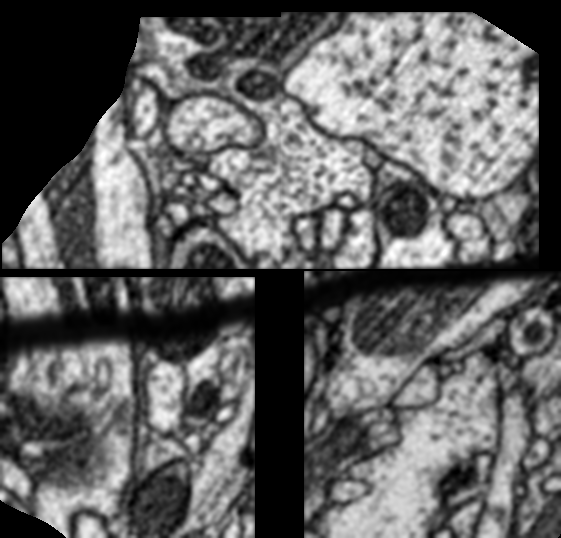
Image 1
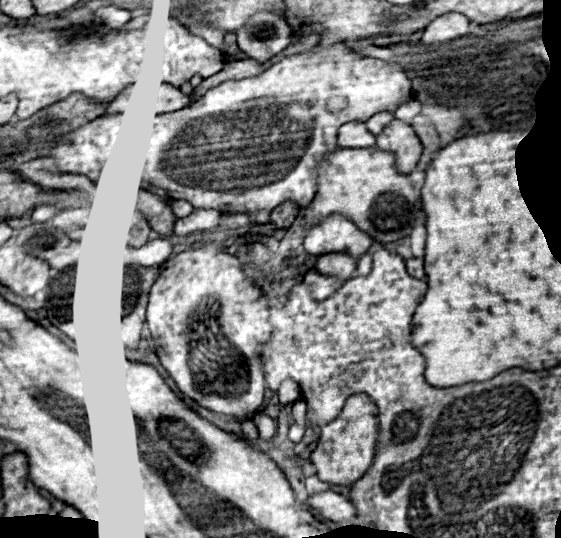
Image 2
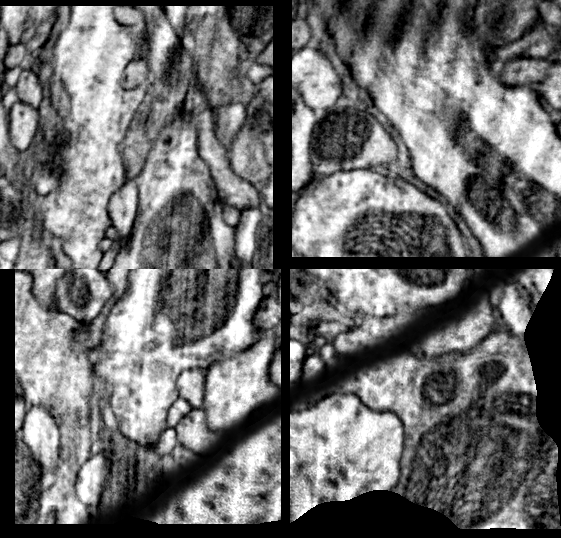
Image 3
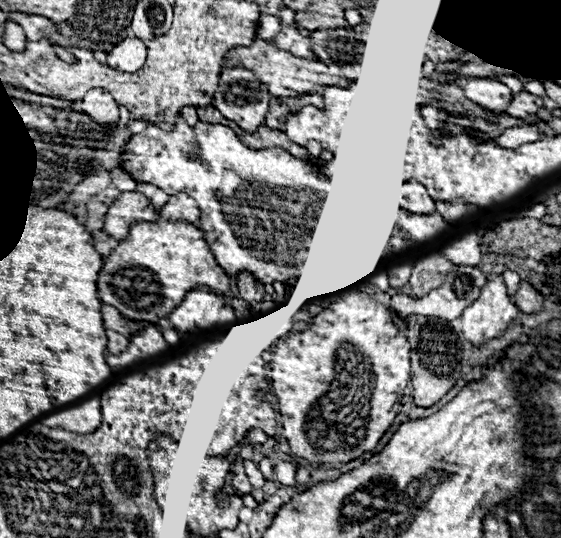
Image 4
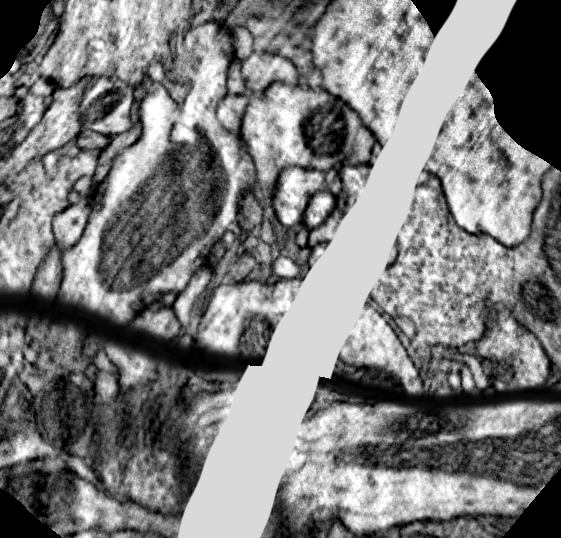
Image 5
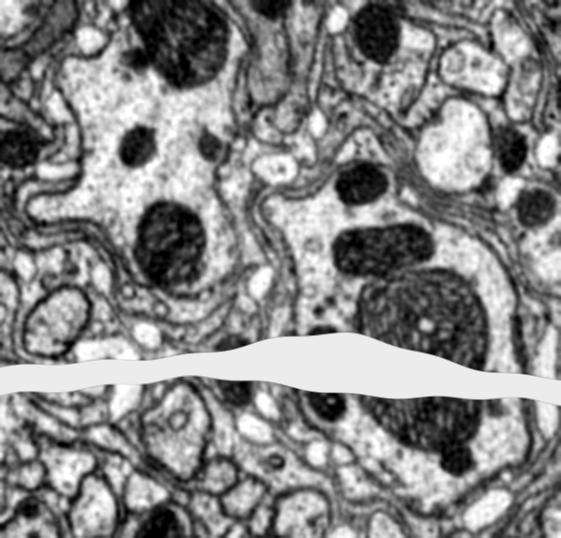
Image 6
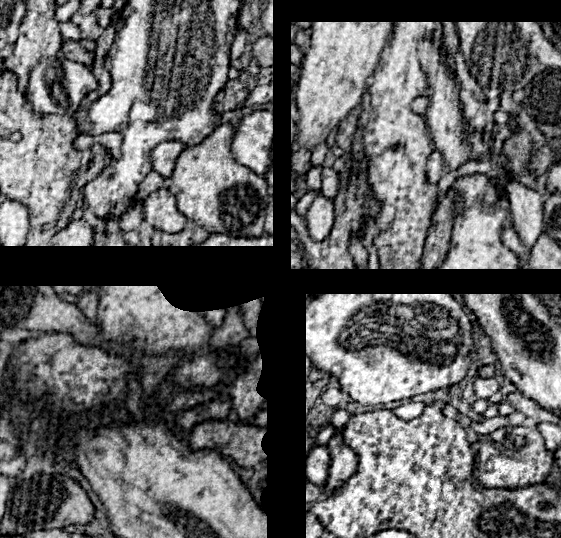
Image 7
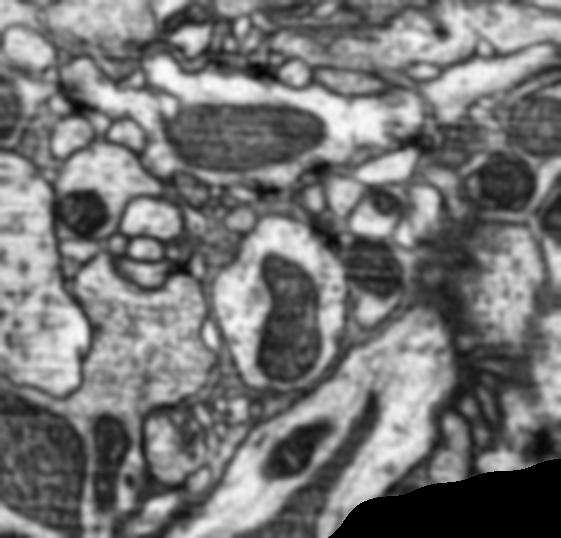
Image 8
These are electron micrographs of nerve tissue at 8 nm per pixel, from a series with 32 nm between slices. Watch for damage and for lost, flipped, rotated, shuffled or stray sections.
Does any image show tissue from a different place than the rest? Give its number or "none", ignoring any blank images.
6

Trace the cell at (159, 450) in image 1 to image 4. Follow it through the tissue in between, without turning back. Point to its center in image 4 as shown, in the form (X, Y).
(527, 297)

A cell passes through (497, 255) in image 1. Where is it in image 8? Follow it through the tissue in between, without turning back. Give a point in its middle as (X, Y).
(60, 104)

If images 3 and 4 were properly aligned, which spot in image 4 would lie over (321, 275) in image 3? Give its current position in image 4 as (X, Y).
(318, 327)

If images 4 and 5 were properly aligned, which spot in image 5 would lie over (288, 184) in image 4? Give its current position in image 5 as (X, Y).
(134, 184)

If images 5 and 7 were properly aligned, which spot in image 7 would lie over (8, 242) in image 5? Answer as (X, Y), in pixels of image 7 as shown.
(388, 246)

